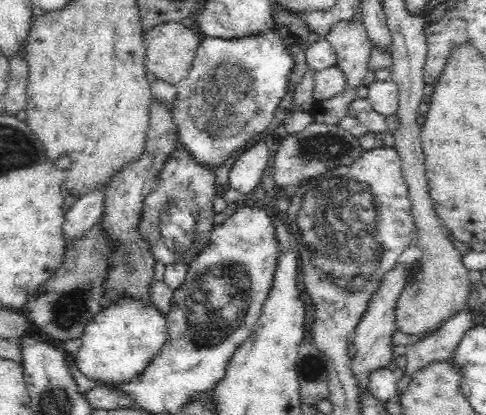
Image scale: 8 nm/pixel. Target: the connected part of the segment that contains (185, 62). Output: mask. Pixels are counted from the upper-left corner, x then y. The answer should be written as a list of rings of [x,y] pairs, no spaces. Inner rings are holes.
[[[181,22],[159,24],[151,28],[144,35],[145,39],[145,61],[146,71],[150,71],[158,81],[164,81],[172,87],[178,87],[180,80],[184,79],[193,66],[201,39],[197,33],[186,28]]]

